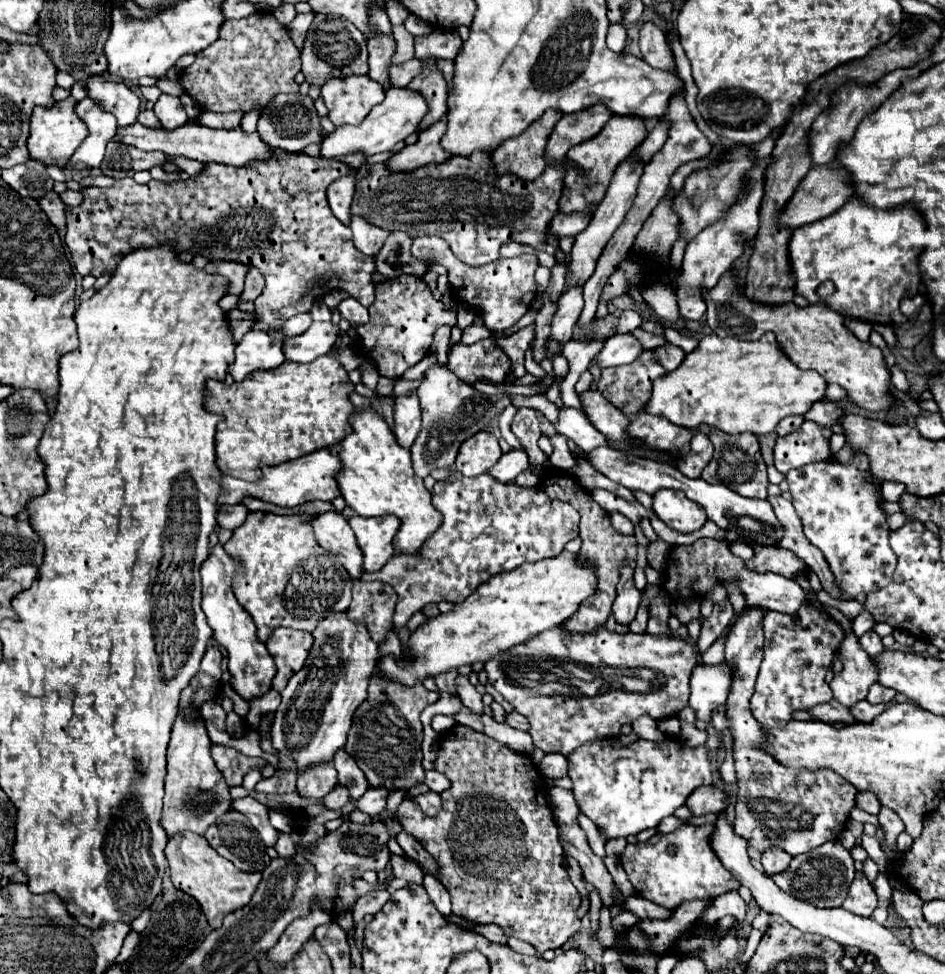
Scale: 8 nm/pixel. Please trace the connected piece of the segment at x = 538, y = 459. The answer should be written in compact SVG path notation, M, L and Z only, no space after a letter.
M529 407L517 409L517 413L511 421L511 431L515 433L515 437L521 441L521 445L529 453L529 459L533 465L541 465L547 461L547 457L537 447L541 429L539 429L539 417L537 417L535 409L529 409Z

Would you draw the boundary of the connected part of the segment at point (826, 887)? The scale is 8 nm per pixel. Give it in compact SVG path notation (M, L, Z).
M829 841L811 849L809 853L793 857L787 871L773 875L773 881L791 893L803 895L807 901L815 901L817 907L839 907L849 891L849 885L855 877L855 867L849 851L839 841Z

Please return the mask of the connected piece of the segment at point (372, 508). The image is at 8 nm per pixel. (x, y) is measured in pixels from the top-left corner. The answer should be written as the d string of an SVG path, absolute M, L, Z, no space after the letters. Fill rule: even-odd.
M353 393L351 401L355 405L355 415L351 417L353 433L331 447L343 463L343 469L337 475L341 497L361 517L375 517L383 513L399 517L401 525L393 539L395 551L417 553L417 547L421 547L439 529L441 513L433 507L431 493L425 489L423 479L413 473L411 453L395 441L395 435L383 417L369 409L369 399Z

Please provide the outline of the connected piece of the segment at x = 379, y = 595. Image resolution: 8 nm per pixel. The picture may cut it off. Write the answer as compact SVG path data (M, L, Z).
M373 581L353 585L353 601L345 611L351 621L365 625L375 643L383 643L391 631L391 619L395 611L397 595L389 583Z

